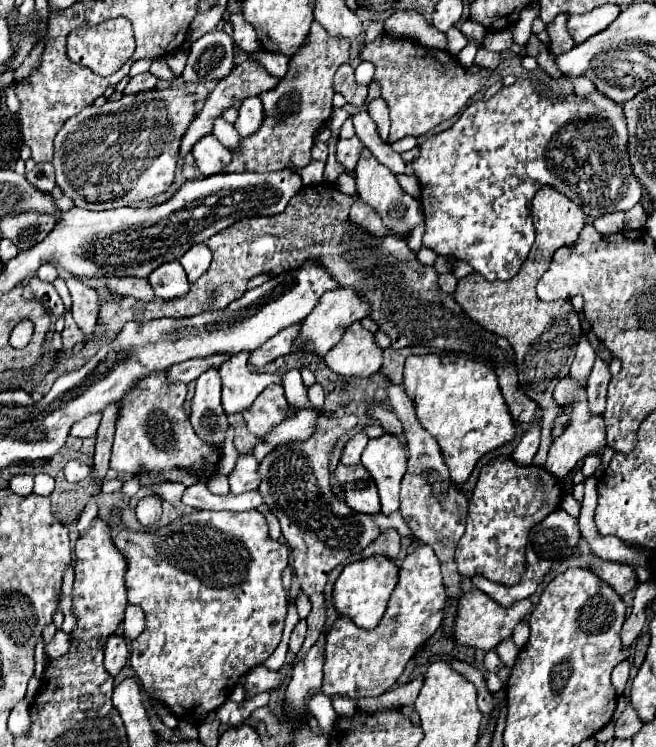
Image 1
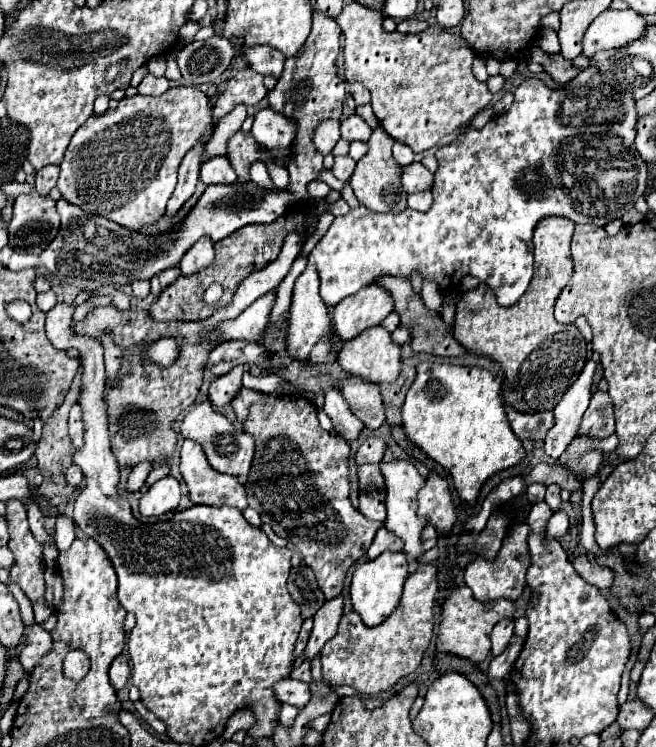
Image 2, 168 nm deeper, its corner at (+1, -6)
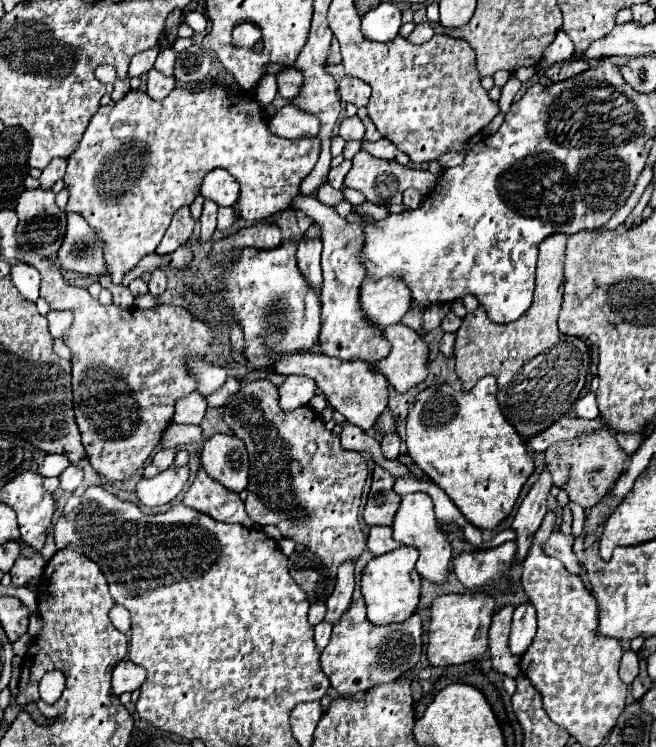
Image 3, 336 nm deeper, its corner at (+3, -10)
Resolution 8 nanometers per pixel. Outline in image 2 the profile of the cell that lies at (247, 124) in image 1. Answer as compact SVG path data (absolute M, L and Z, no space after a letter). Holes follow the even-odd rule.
M265 108L255 114L251 132L259 144L267 146L273 154L279 154L289 148L291 140L295 138L295 120L287 120L287 116L279 116L279 112Z

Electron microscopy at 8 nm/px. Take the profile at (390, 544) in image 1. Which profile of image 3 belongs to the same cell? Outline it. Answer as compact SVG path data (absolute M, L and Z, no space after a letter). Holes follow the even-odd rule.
M373 526L371 528L367 548L373 552L373 556L381 556L381 554L391 552L391 550L395 550L399 546L401 544L397 544L397 540L393 540L393 536L391 536L389 526Z

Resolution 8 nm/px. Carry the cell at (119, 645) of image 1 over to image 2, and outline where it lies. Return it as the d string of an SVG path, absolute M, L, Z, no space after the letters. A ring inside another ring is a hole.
M117 656L111 664L111 670L109 670L109 678L111 678L111 684L115 690L121 690L127 686L129 682L129 676L131 676L131 666L129 666L129 660L127 656Z

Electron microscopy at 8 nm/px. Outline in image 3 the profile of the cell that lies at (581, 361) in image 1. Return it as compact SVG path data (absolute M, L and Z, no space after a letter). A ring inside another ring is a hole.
M549 466L543 468L543 472L539 474L539 480L533 484L533 488L529 490L529 494L523 498L521 506L517 508L517 514L513 518L513 528L517 532L517 562L521 562L521 556L525 556L527 548L529 548L529 536L533 536L533 532L537 530L537 524L541 524L541 516L545 516L547 512L547 498L549 498L549 490L553 486L551 480L551 470Z

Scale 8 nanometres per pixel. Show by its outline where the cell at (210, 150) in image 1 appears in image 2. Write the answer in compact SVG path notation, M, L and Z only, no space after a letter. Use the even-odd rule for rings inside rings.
M217 156L201 166L201 182L207 186L209 184L233 184L237 182L237 174L231 168L229 160L225 160L225 156Z

